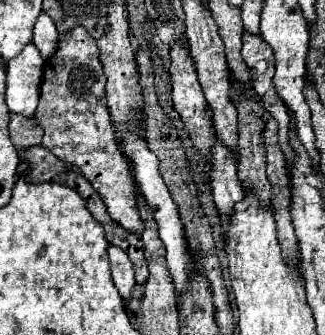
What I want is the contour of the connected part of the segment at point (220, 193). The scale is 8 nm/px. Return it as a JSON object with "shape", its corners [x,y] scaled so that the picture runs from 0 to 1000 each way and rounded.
{"shape":[[[674,421],[655,439],[655,516],[649,558],[680,660],[711,660],[717,618],[754,588],[754,570],[729,534],[729,475]]]}

